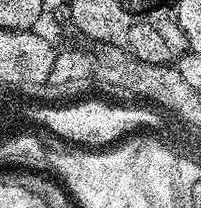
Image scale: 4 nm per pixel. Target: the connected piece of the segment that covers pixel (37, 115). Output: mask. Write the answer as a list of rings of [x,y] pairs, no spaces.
[[[87,99],[79,103],[71,103],[61,107],[53,107],[51,105],[31,105],[35,103],[27,103],[22,106],[23,115],[29,122],[37,125],[36,128],[43,128],[48,134],[56,135],[62,140],[68,140],[70,144],[80,145],[85,149],[105,149],[110,145],[116,144],[118,141],[124,140],[129,135],[129,130],[141,125],[157,125],[159,119],[155,115],[146,114],[146,111],[133,111],[126,107],[126,104],[107,103],[99,99]]]

